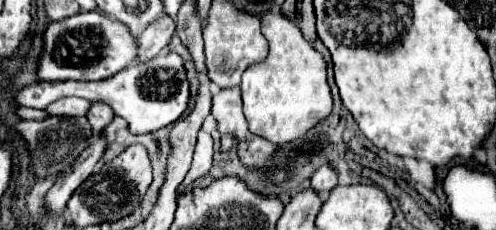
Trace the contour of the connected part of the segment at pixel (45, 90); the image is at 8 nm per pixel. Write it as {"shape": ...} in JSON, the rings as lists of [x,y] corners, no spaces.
{"shape":[[[169,52],[159,54],[157,58],[147,62],[135,62],[123,72],[119,72],[115,78],[99,82],[37,82],[33,86],[23,88],[17,94],[17,102],[21,106],[47,108],[51,102],[63,96],[79,96],[91,102],[103,102],[113,108],[115,116],[121,116],[129,122],[131,134],[149,134],[175,122],[185,112],[189,100],[189,82],[179,54]]]}

